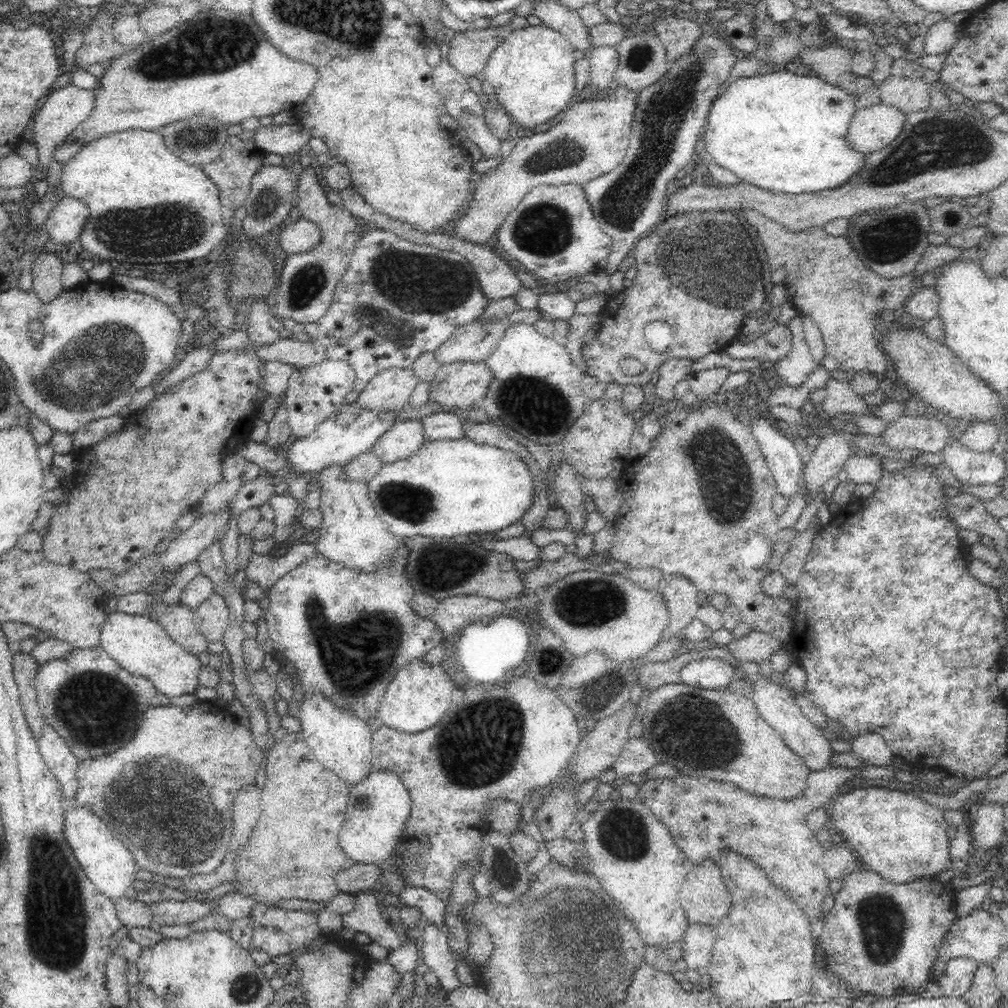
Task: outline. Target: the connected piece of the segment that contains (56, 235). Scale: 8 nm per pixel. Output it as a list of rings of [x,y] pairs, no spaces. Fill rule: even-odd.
[[[64,195],[48,213],[42,228],[58,244],[76,243],[88,215],[86,204],[77,198]]]

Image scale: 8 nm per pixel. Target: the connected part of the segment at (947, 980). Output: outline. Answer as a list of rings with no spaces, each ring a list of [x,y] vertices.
[[[960,957],[946,962],[946,969],[938,976],[937,984],[944,996],[962,998],[971,988],[974,974],[979,968],[977,960]]]

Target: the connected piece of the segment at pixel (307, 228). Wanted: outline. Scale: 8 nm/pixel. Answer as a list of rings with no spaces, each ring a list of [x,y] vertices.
[[[298,217],[278,234],[278,245],[286,254],[308,252],[321,242],[320,227],[310,220]]]

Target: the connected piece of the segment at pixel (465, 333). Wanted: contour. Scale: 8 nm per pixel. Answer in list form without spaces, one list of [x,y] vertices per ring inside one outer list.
[[[517,309],[500,322],[485,322],[478,316],[470,324],[458,326],[456,332],[434,352],[435,359],[442,365],[452,362],[480,362],[496,348],[506,329],[516,323],[533,325],[540,320],[540,310]]]

